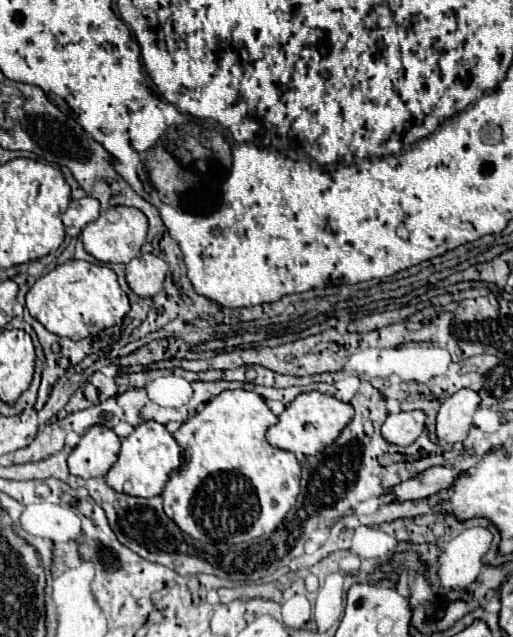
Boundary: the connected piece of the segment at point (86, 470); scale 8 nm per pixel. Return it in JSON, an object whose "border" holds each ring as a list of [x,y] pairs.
{"border":[[[94,425],[82,435],[80,443],[72,449],[68,457],[68,469],[72,475],[78,475],[82,479],[104,477],[108,469],[116,463],[118,451],[118,435],[104,425]]]}

